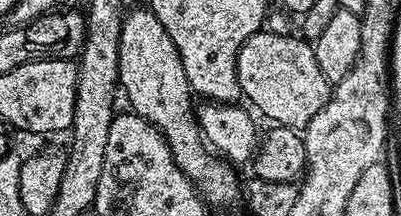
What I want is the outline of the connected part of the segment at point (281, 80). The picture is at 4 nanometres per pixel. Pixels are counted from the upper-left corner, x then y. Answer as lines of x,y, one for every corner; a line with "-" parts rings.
260,32
249,36
239,53
239,67
237,76
239,77
239,88
244,99
248,98
252,102
250,105
256,111
260,110
276,126
289,126
292,128
305,128
321,108
331,98
333,89
332,83
327,81
327,77
321,72
321,64
317,64
315,47
310,41
302,37
290,38
287,34
267,34

